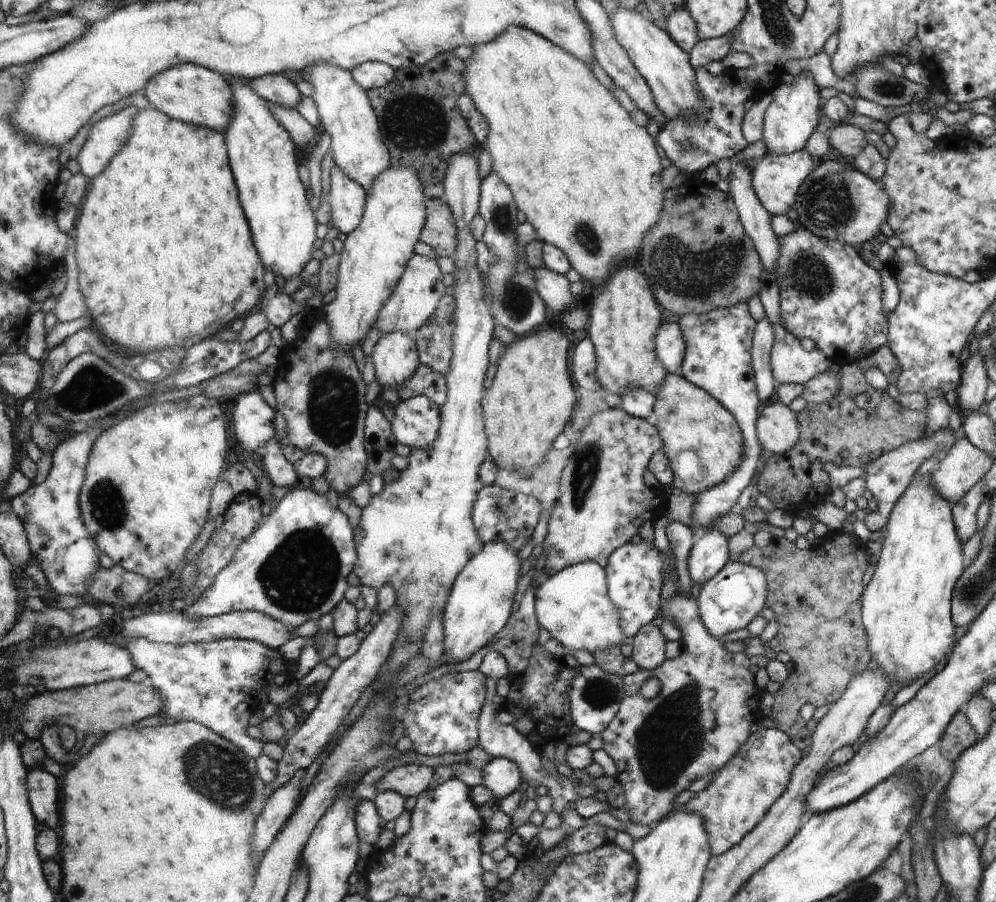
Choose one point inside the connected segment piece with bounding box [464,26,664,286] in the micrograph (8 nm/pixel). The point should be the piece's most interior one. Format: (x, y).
(587, 177)

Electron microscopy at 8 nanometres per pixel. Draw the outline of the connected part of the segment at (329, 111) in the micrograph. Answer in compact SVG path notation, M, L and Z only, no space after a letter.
M328 62L312 64L303 71L306 74L306 80L314 88L314 94L311 97L316 104L323 131L330 136L335 165L348 178L352 178L356 184L359 184L365 192L368 192L376 176L380 176L391 165L367 91L356 84L356 80L348 70L342 70L340 66L334 66Z

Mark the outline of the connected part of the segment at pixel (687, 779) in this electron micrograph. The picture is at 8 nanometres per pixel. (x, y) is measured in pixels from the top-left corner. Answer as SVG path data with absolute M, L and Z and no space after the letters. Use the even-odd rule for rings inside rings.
M660 552L664 556L666 568L662 574L662 582L665 582L670 575L674 576L676 590L674 595L668 599L666 604L661 604L664 614L672 618L680 634L683 649L680 655L672 659L666 659L662 666L656 670L638 670L631 675L623 676L624 697L620 700L619 712L612 719L611 724L600 737L603 740L604 749L618 770L615 776L616 781L622 786L626 804L624 809L634 824L652 824L663 819L668 812L672 812L676 804L676 796L683 790L688 789L692 782L703 778L708 774L720 771L726 766L728 760L736 756L736 752L747 744L752 736L752 728L761 725L764 716L764 690L756 683L756 674L752 673L752 659L746 652L730 652L724 644L715 639L704 626L703 619L699 613L699 605L692 598L692 594L684 593L680 587L676 562L668 554ZM649 679L658 679L660 690L652 700L644 698L640 689Z

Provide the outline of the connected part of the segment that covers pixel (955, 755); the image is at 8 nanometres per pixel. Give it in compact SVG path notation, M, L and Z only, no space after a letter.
M961 711L951 720L950 726L944 731L940 742L940 752L944 758L950 762L955 762L960 758L964 750L980 740L976 730L972 728L968 717Z

